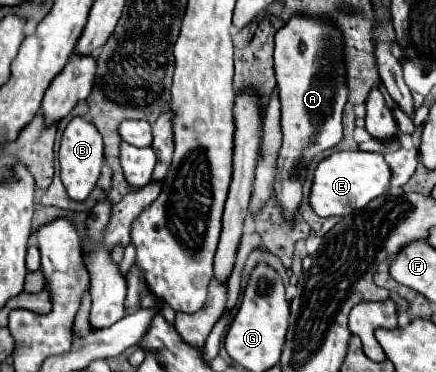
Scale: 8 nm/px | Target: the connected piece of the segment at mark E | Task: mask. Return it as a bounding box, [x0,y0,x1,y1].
[309,151,391,217]

